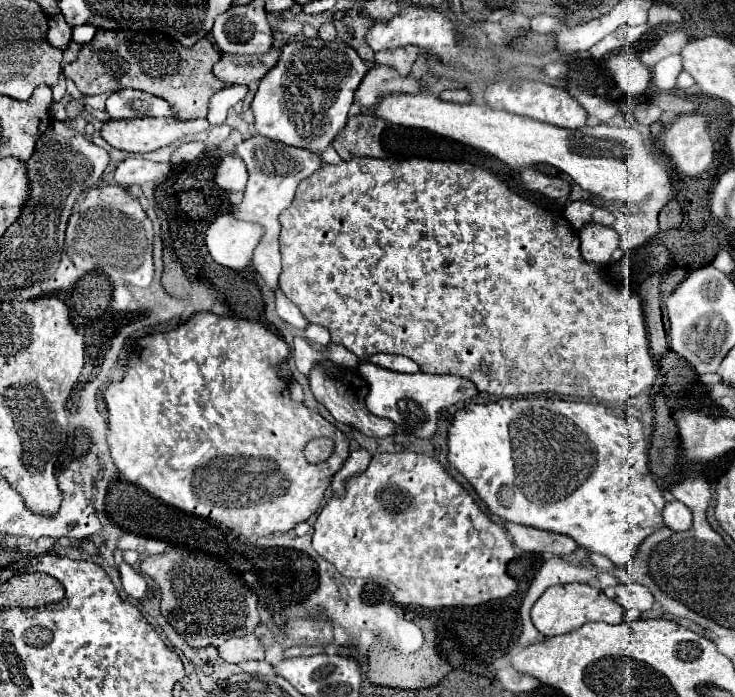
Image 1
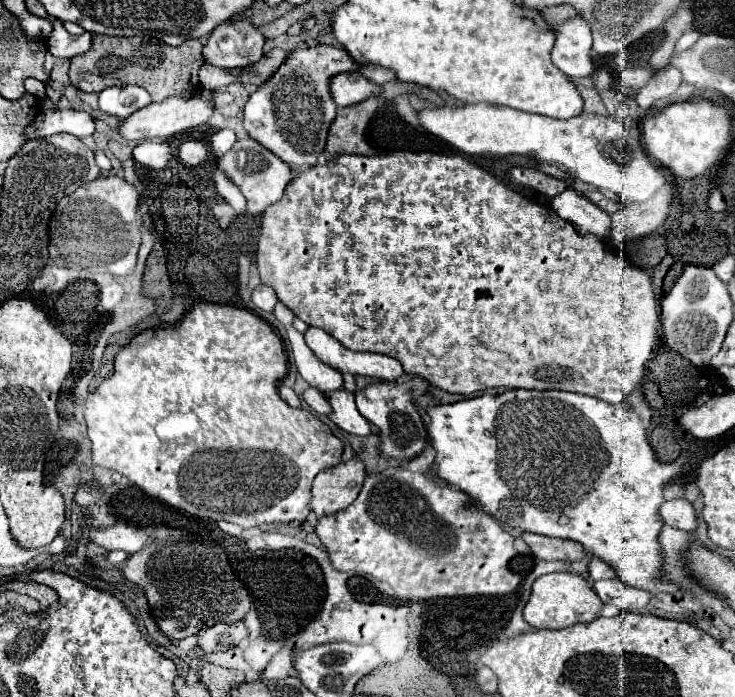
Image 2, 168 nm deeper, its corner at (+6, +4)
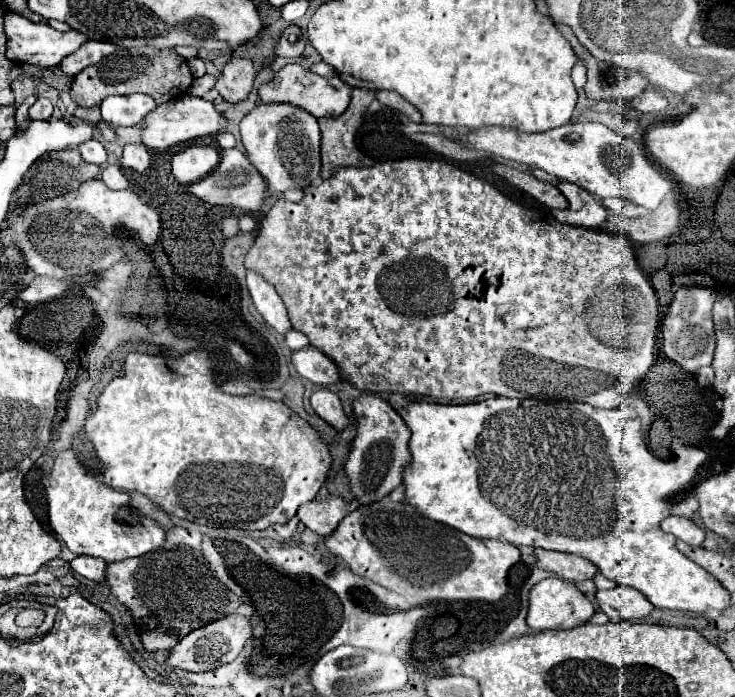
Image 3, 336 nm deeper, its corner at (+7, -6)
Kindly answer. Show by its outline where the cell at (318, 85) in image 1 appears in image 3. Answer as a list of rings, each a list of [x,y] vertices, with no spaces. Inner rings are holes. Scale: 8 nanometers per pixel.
[[[258,105],[240,123],[242,143],[250,163],[264,177],[268,197],[320,181],[320,127],[310,113],[294,105]]]

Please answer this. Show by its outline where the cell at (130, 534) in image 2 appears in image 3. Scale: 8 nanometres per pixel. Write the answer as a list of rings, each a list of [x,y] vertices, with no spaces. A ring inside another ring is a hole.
[[[64,449],[54,457],[54,467],[48,475],[44,475],[42,483],[46,489],[50,529],[74,555],[100,557],[112,563],[128,557],[140,557],[164,547],[166,531],[152,517],[128,510],[131,509],[130,495],[102,483],[94,471],[86,469],[76,459],[74,449]],[[130,515],[134,515],[133,519],[127,520],[132,517]]]

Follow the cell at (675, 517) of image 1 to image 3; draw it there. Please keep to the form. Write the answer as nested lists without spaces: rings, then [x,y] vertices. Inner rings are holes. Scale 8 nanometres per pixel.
[[[670,515],[670,517],[666,517],[666,519],[662,521],[660,527],[662,527],[662,531],[672,533],[672,535],[676,535],[678,539],[682,539],[682,541],[686,541],[688,545],[694,545],[694,547],[702,545],[702,541],[704,541],[704,531],[702,531],[692,519],[686,519],[686,517]]]

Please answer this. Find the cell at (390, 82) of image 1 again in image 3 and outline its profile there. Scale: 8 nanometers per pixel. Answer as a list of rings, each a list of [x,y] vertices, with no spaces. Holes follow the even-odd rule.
[[[286,65],[282,67],[276,77],[260,87],[260,101],[262,103],[288,103],[294,107],[300,107],[304,111],[308,111],[310,115],[314,115],[316,119],[320,117],[336,117],[342,115],[350,103],[350,87],[340,79],[340,77],[320,77],[316,73],[312,73],[310,69],[304,69],[300,65]]]

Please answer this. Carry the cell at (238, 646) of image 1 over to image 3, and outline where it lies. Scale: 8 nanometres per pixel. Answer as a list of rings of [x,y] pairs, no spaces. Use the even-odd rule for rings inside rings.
[[[234,613],[234,615],[224,617],[224,619],[212,621],[204,627],[200,627],[198,631],[190,631],[190,635],[180,639],[180,643],[176,643],[176,647],[170,651],[166,663],[170,667],[176,667],[176,669],[186,669],[192,673],[204,673],[204,671],[210,671],[210,669],[216,669],[224,663],[234,661],[250,637],[252,637],[250,621],[246,617]]]

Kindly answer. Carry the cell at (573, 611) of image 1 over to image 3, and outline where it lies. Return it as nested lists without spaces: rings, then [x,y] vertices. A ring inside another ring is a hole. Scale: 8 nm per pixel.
[[[550,577],[536,583],[530,589],[530,609],[528,609],[528,627],[532,631],[546,631],[546,629],[570,629],[586,623],[594,615],[592,603],[576,589],[574,583],[568,583],[560,577]]]

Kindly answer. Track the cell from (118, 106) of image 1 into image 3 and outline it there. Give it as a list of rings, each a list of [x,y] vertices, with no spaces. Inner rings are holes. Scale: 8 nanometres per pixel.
[[[132,93],[124,97],[108,97],[100,105],[102,119],[114,127],[132,127],[144,121],[144,117],[156,109],[156,101],[144,93]]]

